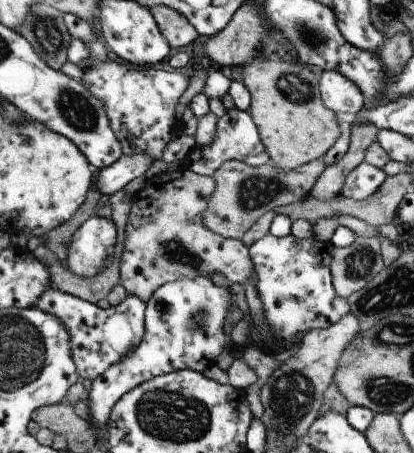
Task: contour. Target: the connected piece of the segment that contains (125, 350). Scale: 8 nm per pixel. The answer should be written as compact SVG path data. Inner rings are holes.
M50 287L39 296L36 307L55 315L64 324L76 371L80 379L91 379L92 382L112 365L129 356L140 345L145 334L146 304L136 296L128 295L120 304L103 309Z

